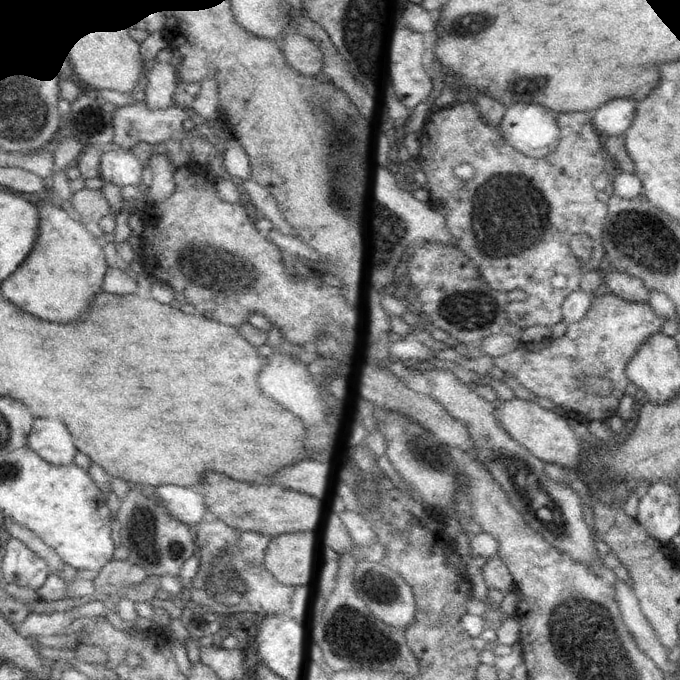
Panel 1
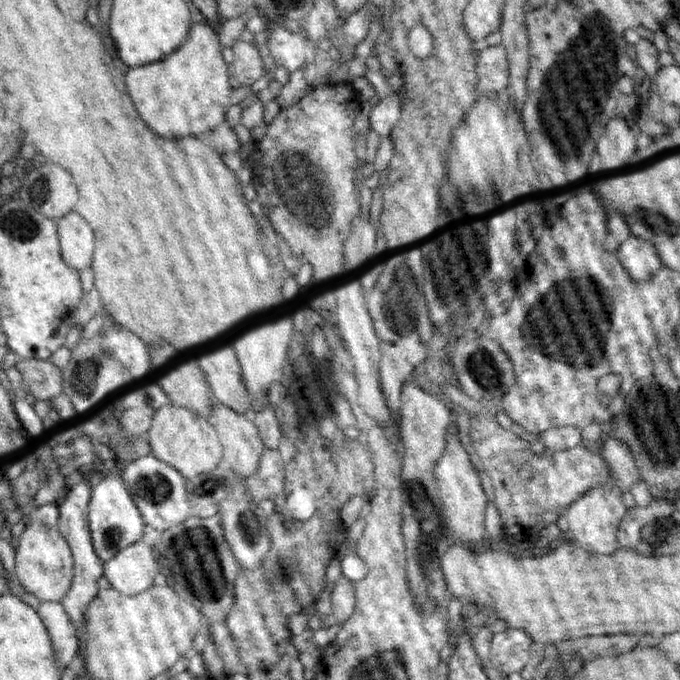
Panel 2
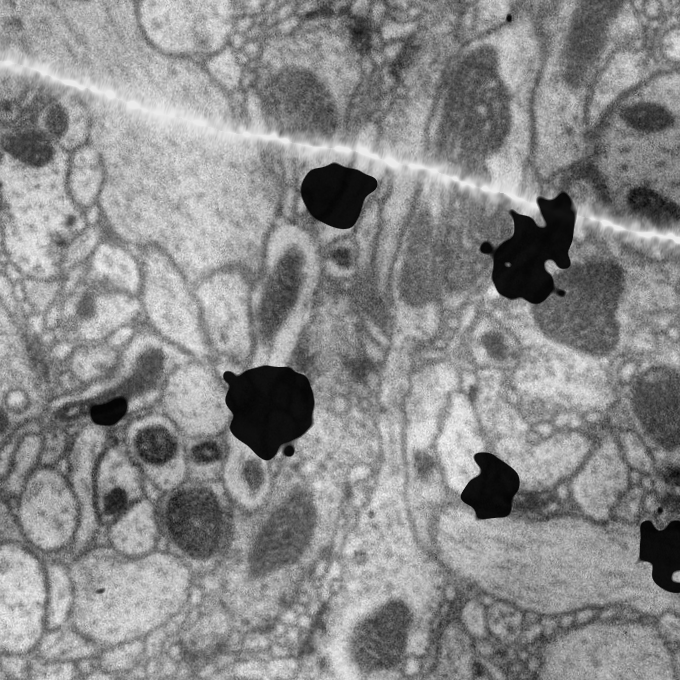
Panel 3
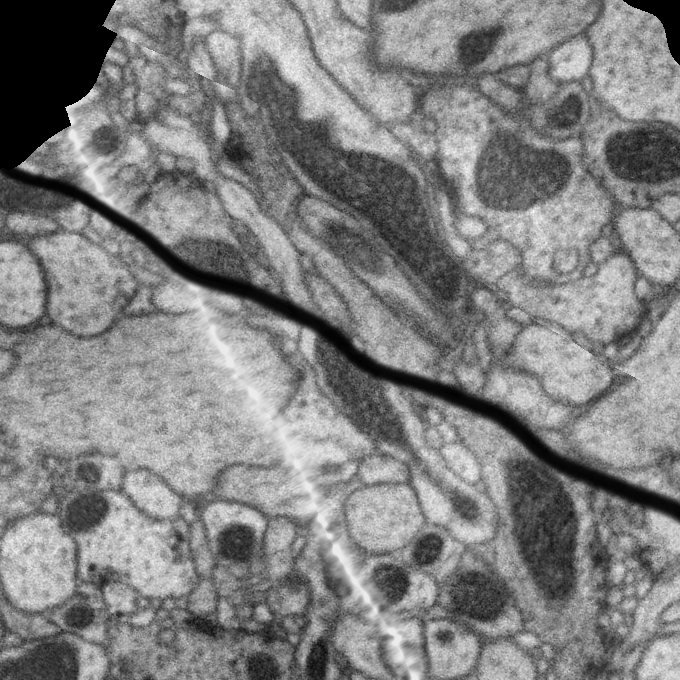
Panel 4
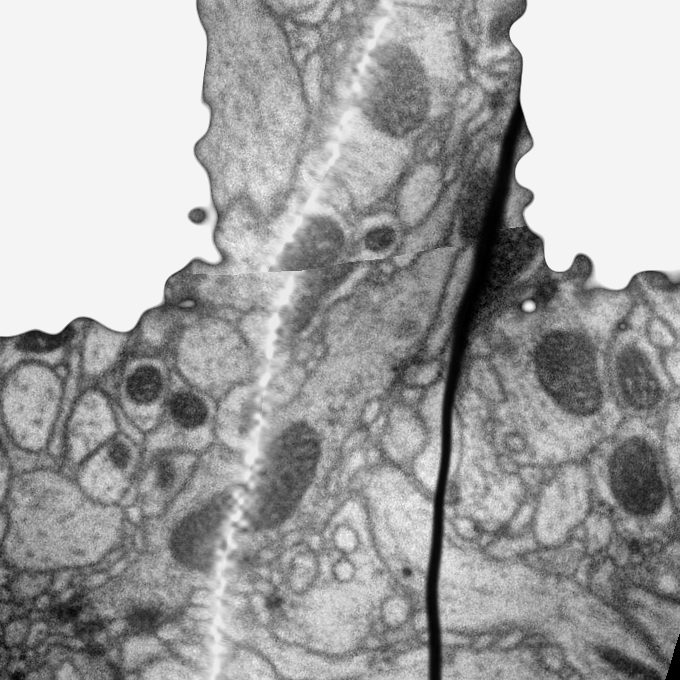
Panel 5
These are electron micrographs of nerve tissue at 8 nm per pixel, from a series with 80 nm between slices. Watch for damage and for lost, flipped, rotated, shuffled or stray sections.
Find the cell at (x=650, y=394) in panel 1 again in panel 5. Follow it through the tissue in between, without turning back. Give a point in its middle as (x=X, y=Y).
(x=563, y=503)

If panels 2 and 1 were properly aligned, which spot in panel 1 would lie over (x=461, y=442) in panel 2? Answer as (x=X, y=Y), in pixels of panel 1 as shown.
(x=491, y=380)

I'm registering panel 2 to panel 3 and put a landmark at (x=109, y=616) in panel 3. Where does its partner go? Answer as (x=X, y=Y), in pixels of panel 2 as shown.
(x=113, y=663)

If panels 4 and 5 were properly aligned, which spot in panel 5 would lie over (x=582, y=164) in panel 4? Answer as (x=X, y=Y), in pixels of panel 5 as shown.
(x=604, y=422)

